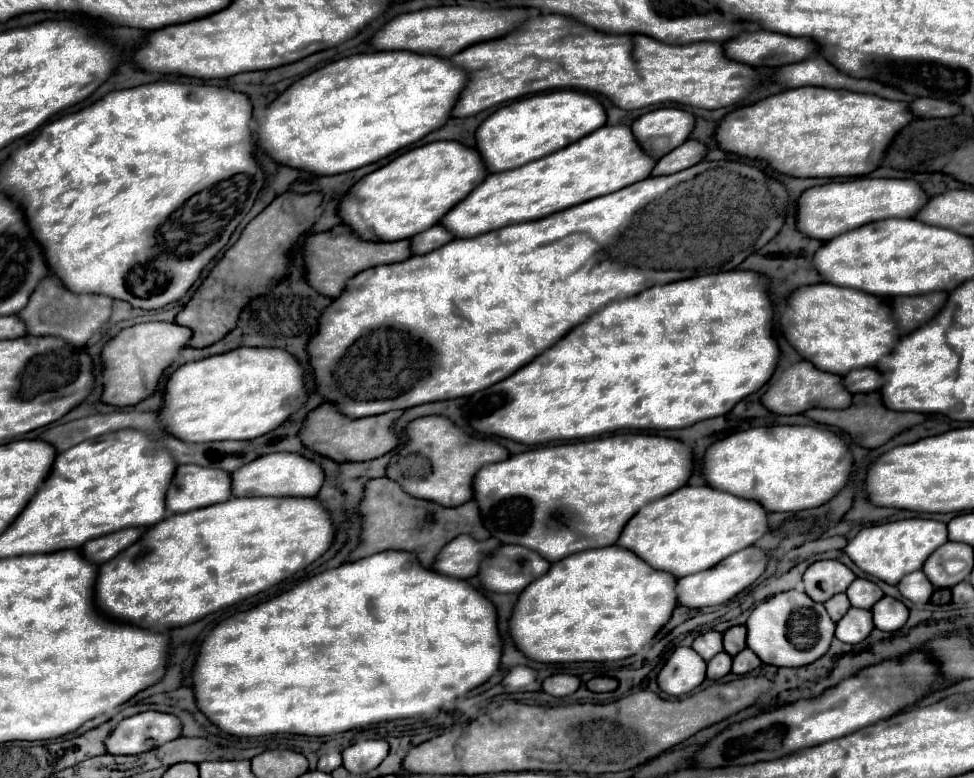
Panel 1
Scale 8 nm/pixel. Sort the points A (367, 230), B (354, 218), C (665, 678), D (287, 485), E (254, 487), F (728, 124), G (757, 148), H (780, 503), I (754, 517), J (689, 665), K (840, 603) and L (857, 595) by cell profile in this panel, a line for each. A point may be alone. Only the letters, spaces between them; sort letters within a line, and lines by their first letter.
A B
C J
D E
F G
H
I
K
L

